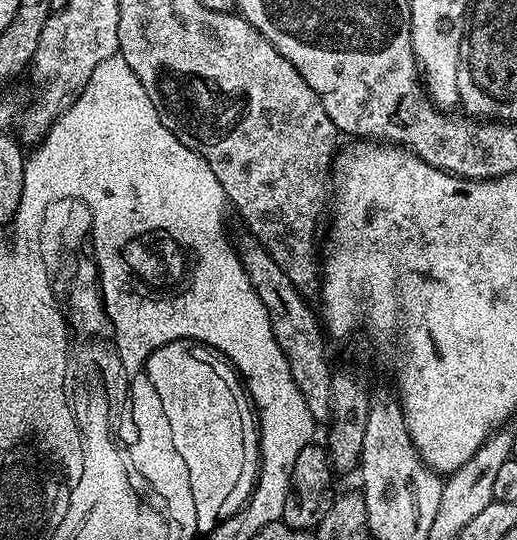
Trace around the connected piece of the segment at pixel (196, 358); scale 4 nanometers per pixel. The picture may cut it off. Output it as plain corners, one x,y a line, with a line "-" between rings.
198,341
166,343
149,355
142,369
148,374
150,383
154,383
154,391
158,391
158,399
162,399
162,407
166,410
170,431
174,434
174,447
178,447
178,455
182,455
182,463
186,463
186,471
190,471
197,514
201,518
212,517
217,509
222,516
219,518
235,518
247,505
260,468
258,421
243,384
237,383
236,370
216,350
209,349
207,345
202,345

